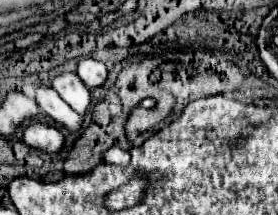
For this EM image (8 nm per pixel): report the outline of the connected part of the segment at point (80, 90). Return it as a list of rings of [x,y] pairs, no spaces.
[[[61,73],[51,79],[51,87],[59,93],[59,97],[79,115],[85,113],[85,109],[91,103],[89,89],[83,85],[83,81],[75,73]]]

